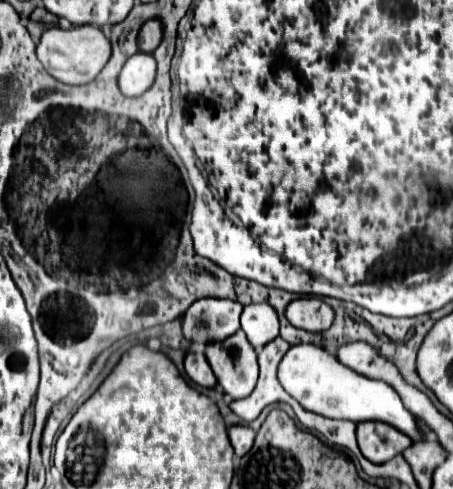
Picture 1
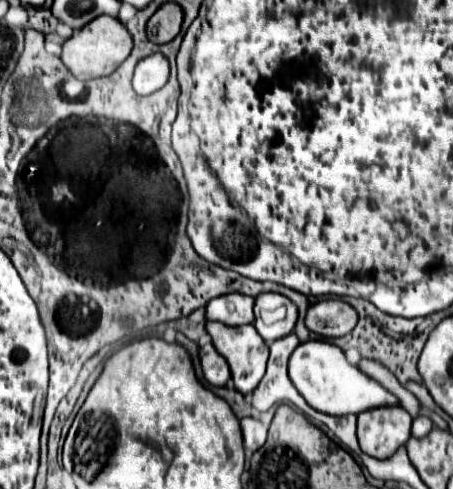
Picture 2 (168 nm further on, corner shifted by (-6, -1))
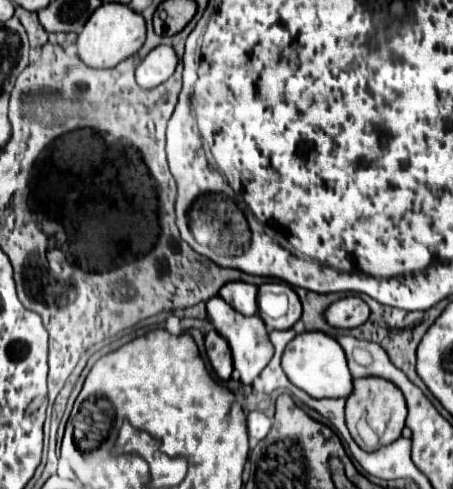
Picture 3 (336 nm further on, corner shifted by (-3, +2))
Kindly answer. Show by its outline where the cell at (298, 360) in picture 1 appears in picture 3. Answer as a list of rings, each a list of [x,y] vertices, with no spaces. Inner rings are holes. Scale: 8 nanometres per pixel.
[[[301,332],[297,334],[283,352],[281,362],[287,378],[309,396],[315,398],[347,398],[353,388],[353,376],[349,374],[345,352],[339,342],[325,332]]]

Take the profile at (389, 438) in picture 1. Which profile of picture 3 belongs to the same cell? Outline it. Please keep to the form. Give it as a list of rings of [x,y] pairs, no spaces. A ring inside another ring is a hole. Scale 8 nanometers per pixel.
[[[363,376],[363,378],[353,378],[353,392],[351,396],[347,396],[347,404],[345,404],[345,418],[347,418],[347,428],[353,436],[353,440],[363,448],[363,450],[375,450],[365,446],[363,438],[357,432],[357,424],[361,420],[367,422],[367,426],[379,436],[379,446],[387,446],[391,444],[395,438],[401,436],[401,430],[405,426],[405,416],[407,416],[407,406],[405,406],[405,398],[403,392],[391,384],[385,378],[379,376]]]

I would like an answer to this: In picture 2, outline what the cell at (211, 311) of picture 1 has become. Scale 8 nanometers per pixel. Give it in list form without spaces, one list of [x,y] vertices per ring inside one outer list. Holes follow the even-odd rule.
[[[228,293],[206,305],[206,321],[220,321],[228,327],[240,327],[254,321],[254,299],[242,293]]]

